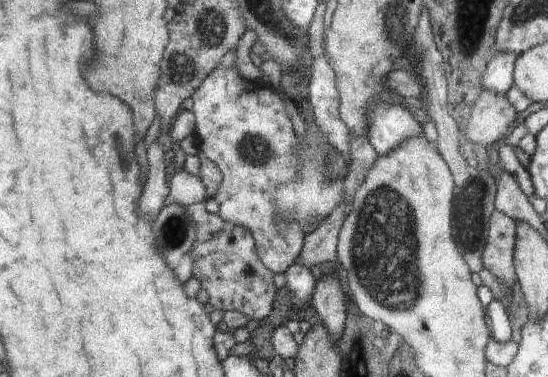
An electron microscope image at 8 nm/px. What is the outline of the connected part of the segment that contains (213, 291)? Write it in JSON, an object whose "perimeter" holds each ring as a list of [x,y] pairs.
{"perimeter":[[[206,201],[186,208],[199,224],[194,275],[201,282],[200,288],[209,295],[209,303],[217,310],[238,310],[246,314],[250,322],[258,322],[268,316],[277,288],[273,272],[260,260],[252,233],[246,227],[227,222],[220,214],[208,212]]]}

